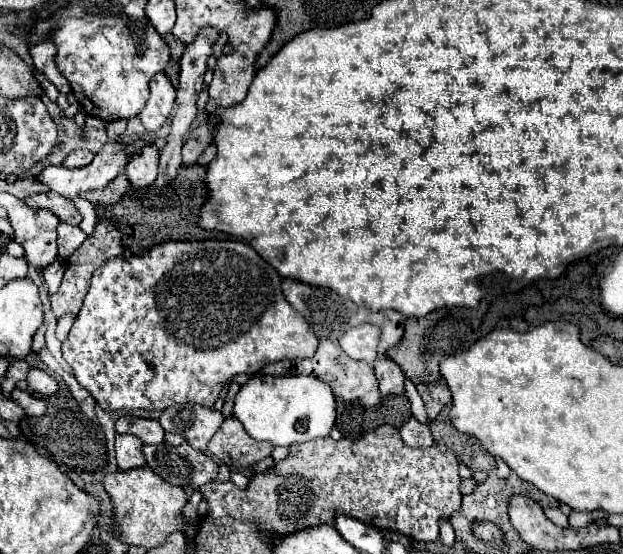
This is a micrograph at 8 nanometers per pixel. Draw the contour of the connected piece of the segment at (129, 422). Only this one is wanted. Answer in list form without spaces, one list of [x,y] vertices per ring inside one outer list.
[[[123,415],[115,423],[115,431],[117,433],[133,433],[145,445],[159,445],[163,441],[163,435],[165,435],[159,421],[155,421],[155,419],[139,419],[139,417],[131,417],[131,415]]]

